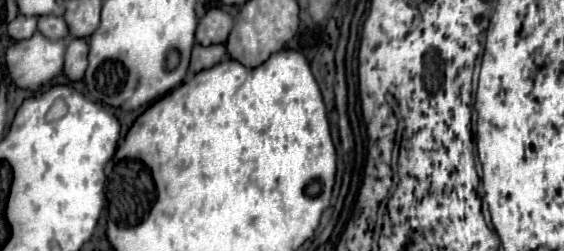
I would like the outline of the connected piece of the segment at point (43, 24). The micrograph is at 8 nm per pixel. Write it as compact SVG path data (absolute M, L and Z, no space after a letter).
M40 16L38 18L38 32L42 32L48 40L66 40L68 38L68 24L60 16Z

